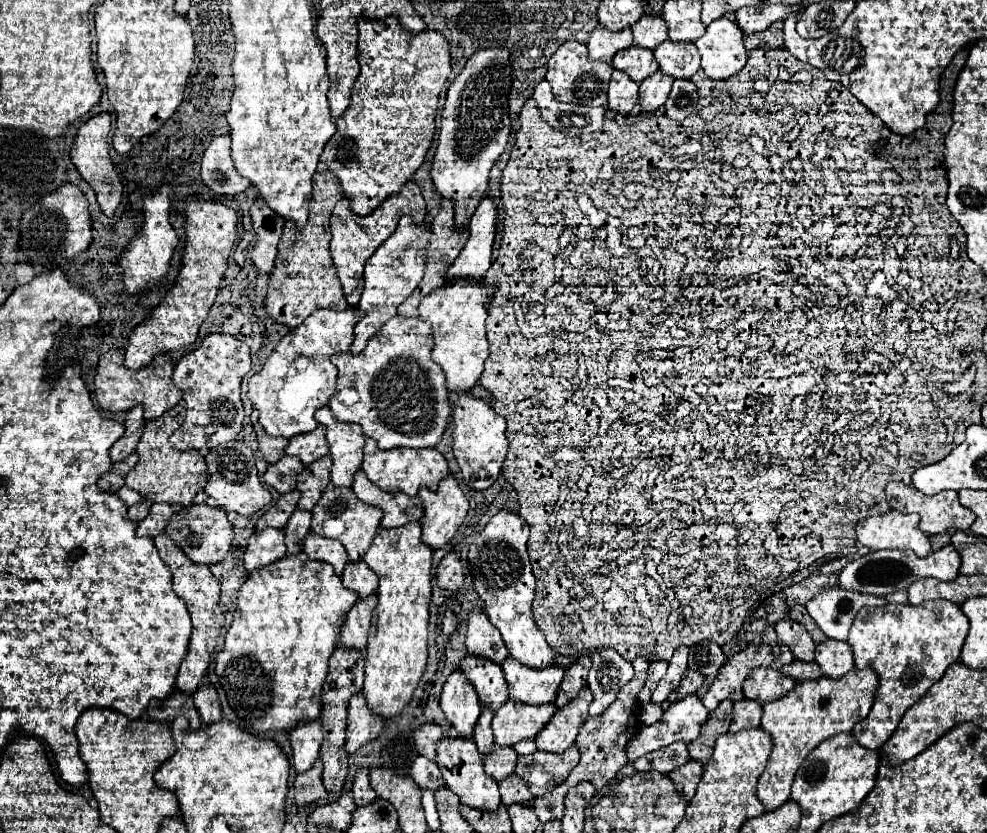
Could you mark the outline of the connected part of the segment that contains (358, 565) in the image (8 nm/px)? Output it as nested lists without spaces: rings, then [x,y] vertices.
[[[365,561],[347,563],[341,579],[343,579],[343,587],[357,591],[361,599],[365,599],[367,595],[377,591],[377,575],[369,569],[369,565]]]

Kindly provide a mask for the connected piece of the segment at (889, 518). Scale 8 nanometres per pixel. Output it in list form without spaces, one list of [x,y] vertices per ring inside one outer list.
[[[891,509],[885,515],[867,517],[857,523],[857,541],[871,551],[879,549],[913,549],[919,557],[927,557],[931,551],[929,537],[919,529],[919,515],[903,515],[895,509]]]

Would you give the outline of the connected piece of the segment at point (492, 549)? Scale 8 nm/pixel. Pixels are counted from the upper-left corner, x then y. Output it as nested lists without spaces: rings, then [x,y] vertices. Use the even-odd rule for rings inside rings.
[[[499,511],[469,545],[467,561],[473,575],[473,587],[485,605],[487,617],[501,631],[509,655],[527,667],[543,669],[553,663],[555,651],[547,645],[545,635],[533,623],[531,601],[535,597],[535,577],[527,555],[527,537],[529,525],[517,513]]]

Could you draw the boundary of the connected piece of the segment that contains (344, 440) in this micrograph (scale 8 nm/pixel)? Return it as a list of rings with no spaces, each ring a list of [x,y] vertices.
[[[329,407],[315,411],[315,419],[325,425],[329,453],[333,459],[331,483],[337,487],[351,487],[355,471],[361,467],[365,435],[357,423],[343,423],[331,415]]]

